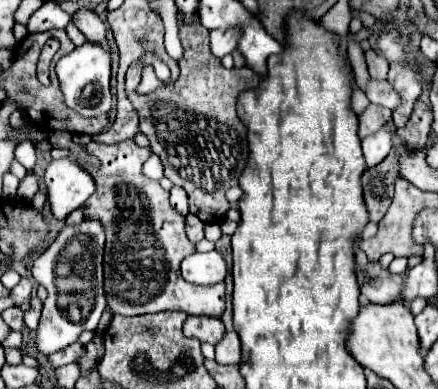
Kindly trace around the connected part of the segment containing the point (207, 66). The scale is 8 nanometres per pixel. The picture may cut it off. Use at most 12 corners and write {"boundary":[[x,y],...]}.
{"boundary":[[180,18],[178,80],[130,96],[164,176],[202,222],[226,216],[248,160],[208,30]]}

